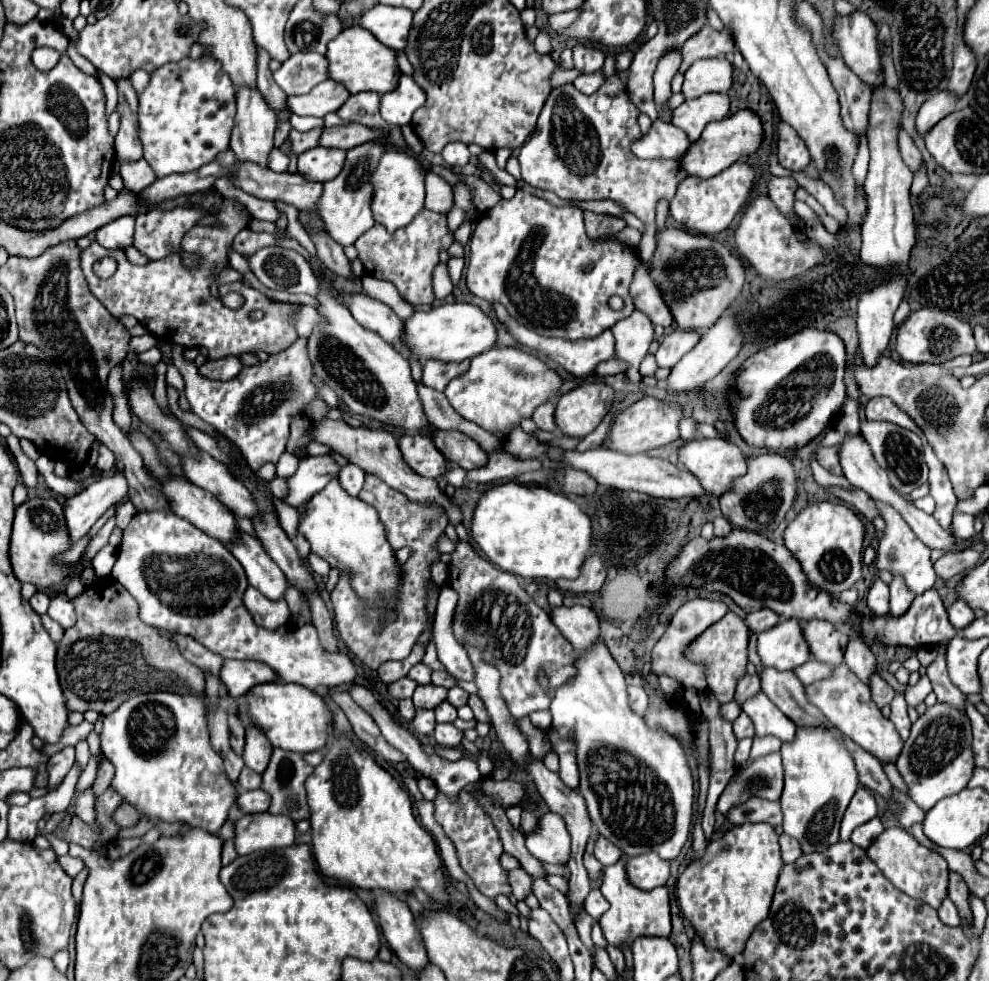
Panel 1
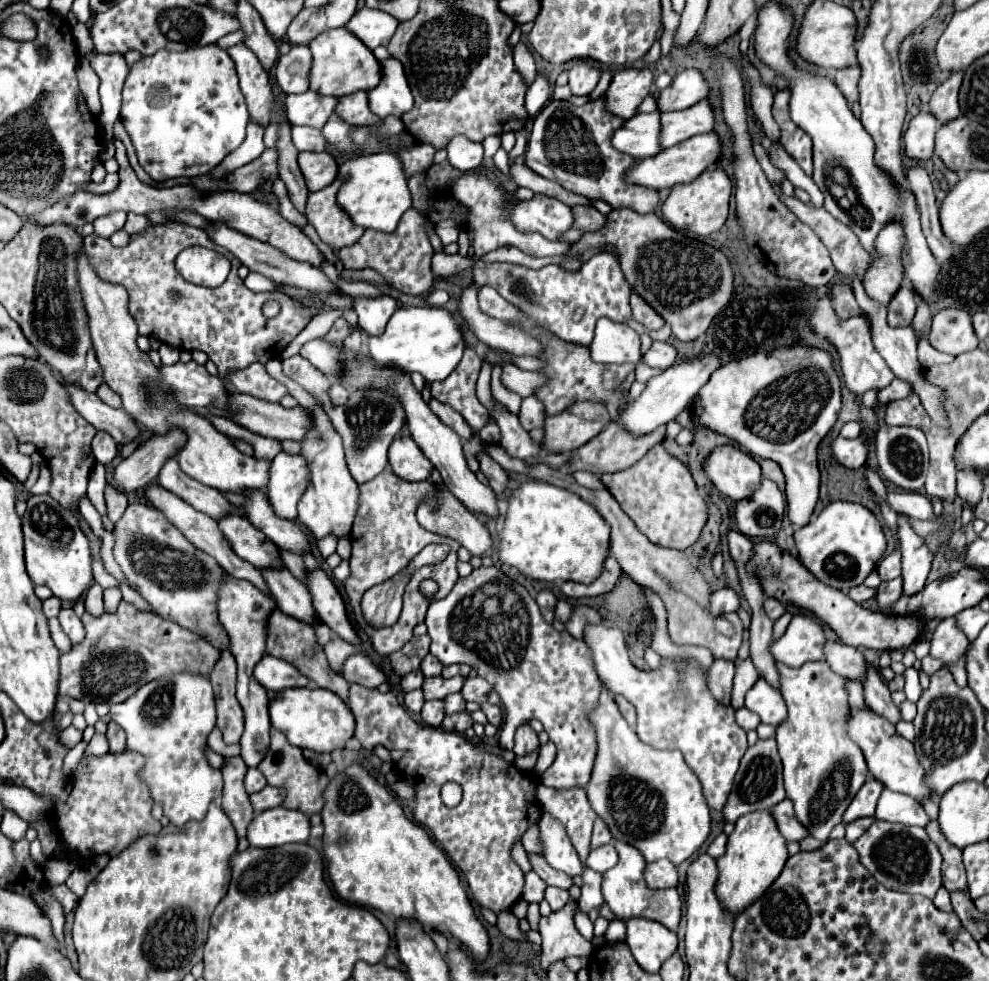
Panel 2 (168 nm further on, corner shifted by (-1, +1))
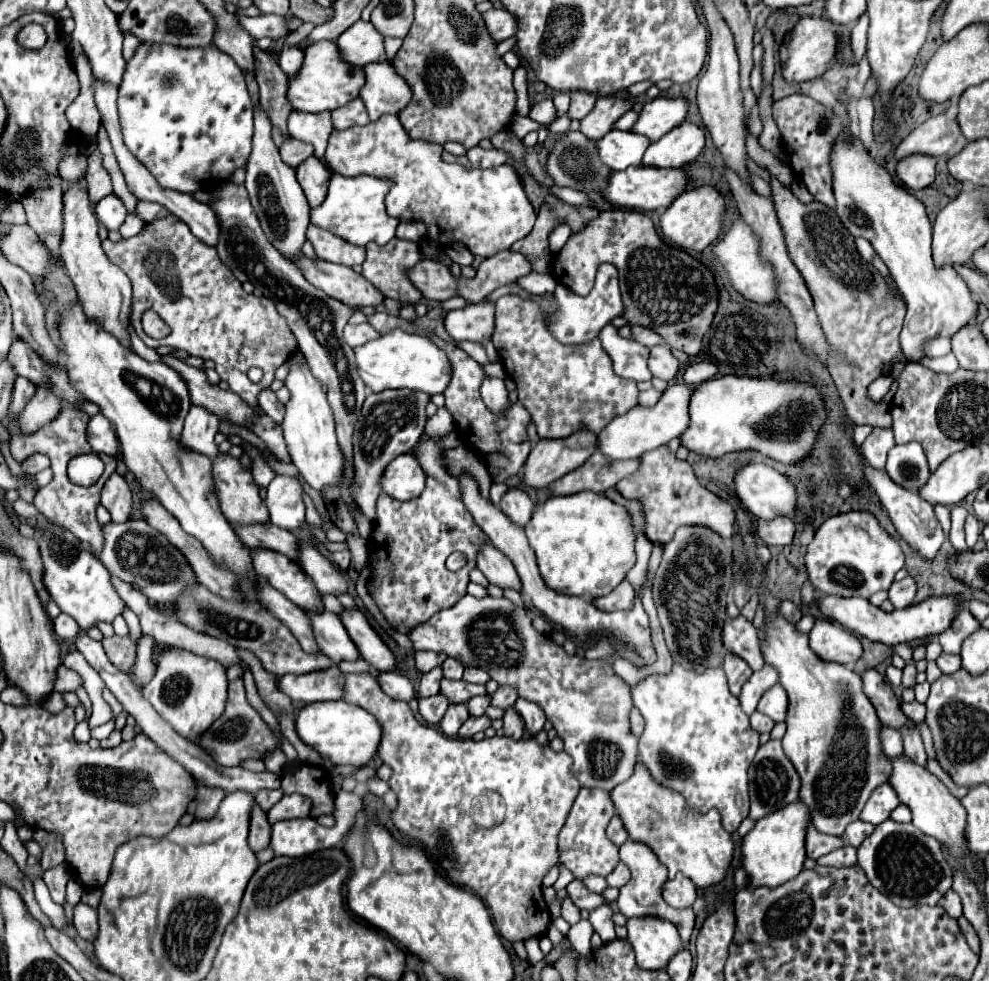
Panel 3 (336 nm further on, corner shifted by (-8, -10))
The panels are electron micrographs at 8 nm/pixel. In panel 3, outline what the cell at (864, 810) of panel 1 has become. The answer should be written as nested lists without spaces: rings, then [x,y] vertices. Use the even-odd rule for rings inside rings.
[[[883,783],[883,785],[879,785],[879,787],[871,793],[871,797],[869,797],[865,809],[861,811],[861,817],[859,817],[859,819],[861,819],[861,821],[867,821],[867,823],[873,823],[873,825],[879,825],[881,821],[889,819],[889,813],[891,813],[897,805],[899,805],[897,793],[893,791],[893,787],[891,787],[889,783]]]

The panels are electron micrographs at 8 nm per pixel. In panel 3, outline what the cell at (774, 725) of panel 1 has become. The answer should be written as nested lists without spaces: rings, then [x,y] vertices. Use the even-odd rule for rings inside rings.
[[[773,685],[769,691],[765,691],[765,695],[759,701],[757,711],[771,717],[775,723],[785,721],[785,717],[787,717],[787,693],[785,693],[785,689],[781,685]]]

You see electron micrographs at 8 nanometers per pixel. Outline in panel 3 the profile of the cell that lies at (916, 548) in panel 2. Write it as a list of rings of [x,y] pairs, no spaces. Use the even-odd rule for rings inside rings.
[[[865,465],[865,477],[871,483],[871,487],[877,491],[883,507],[887,509],[887,513],[889,513],[897,533],[903,537],[903,541],[907,541],[907,545],[913,551],[917,551],[925,561],[933,561],[937,557],[943,541],[945,541],[943,529],[933,515],[933,505],[929,505],[927,501],[921,501],[921,497],[917,493],[895,485],[891,481],[891,477],[887,477],[885,471],[877,471],[877,469],[871,469],[869,465]]]

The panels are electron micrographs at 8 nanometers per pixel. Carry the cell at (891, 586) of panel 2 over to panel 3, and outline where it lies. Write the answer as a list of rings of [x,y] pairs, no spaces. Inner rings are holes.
[[[905,577],[903,581],[895,581],[889,589],[889,601],[893,603],[895,609],[905,609],[913,603],[913,597],[915,597],[915,581],[913,577]]]

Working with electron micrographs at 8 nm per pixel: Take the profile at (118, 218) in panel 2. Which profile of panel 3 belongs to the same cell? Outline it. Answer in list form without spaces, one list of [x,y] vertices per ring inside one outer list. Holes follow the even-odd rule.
[[[107,195],[103,197],[97,207],[95,207],[97,219],[103,227],[107,227],[107,231],[119,231],[119,227],[123,225],[125,217],[127,217],[127,209],[123,205],[121,199],[117,199],[117,195]]]

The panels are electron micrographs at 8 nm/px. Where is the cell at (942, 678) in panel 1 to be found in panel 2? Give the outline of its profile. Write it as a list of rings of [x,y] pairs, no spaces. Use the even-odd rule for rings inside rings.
[[[946,618],[938,624],[938,628],[932,634],[932,650],[930,654],[934,658],[940,658],[946,662],[946,666],[950,666],[950,662],[958,660],[958,656],[964,654],[966,646],[970,644],[970,640],[966,638],[966,634],[956,626],[954,618]]]

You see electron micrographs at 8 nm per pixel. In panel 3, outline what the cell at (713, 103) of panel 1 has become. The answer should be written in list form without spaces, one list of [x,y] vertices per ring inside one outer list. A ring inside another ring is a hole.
[[[681,123],[679,127],[665,133],[659,141],[651,143],[643,165],[647,167],[683,167],[689,161],[695,161],[705,149],[705,131],[695,123]]]

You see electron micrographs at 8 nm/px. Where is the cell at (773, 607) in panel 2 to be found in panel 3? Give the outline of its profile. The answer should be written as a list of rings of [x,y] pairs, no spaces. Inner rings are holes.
[[[781,601],[781,605],[779,605],[779,613],[781,613],[789,623],[797,623],[797,621],[803,617],[801,609],[799,609],[797,605],[793,605],[791,601]]]

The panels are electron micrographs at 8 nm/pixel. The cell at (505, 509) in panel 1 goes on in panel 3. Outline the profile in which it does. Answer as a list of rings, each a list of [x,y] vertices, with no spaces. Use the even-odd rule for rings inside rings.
[[[581,491],[577,495],[549,497],[533,511],[525,533],[537,555],[545,585],[557,593],[585,595],[585,599],[607,595],[635,565],[631,517],[623,505],[613,503],[603,493]]]

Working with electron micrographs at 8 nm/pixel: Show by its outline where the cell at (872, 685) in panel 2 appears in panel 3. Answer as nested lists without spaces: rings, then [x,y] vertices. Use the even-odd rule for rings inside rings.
[[[905,725],[899,729],[901,733],[901,739],[903,739],[903,749],[905,749],[905,755],[923,765],[925,767],[925,761],[927,761],[927,753],[923,749],[923,741],[921,741],[921,733],[919,733],[919,727],[917,725]]]

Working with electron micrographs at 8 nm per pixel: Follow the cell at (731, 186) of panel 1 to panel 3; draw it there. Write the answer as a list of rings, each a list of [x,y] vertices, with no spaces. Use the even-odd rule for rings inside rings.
[[[693,187],[689,193],[681,193],[669,209],[661,215],[661,231],[667,239],[677,243],[687,251],[703,251],[719,239],[723,233],[725,219],[725,199],[715,187]]]

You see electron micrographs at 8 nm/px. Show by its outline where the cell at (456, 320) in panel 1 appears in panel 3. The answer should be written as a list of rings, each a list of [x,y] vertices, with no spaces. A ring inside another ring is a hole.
[[[393,329],[381,335],[379,339],[357,347],[355,357],[359,375],[373,393],[385,389],[413,389],[437,395],[447,389],[453,375],[449,367],[449,357],[443,349],[439,349],[429,337],[417,333],[405,333],[403,329]]]

